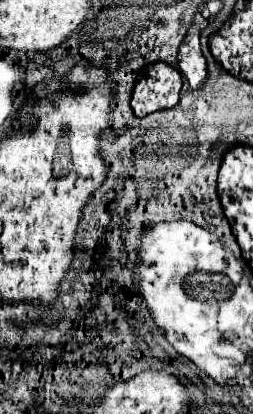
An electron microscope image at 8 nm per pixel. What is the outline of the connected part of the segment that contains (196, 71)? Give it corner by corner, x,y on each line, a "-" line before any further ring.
193,19
193,25
189,27
189,31
179,47
179,55
177,55
179,71
189,81
191,89
199,89
203,85
203,81
207,79
207,63
205,63
205,57
201,53
201,45
199,45
201,27
207,27
207,21

